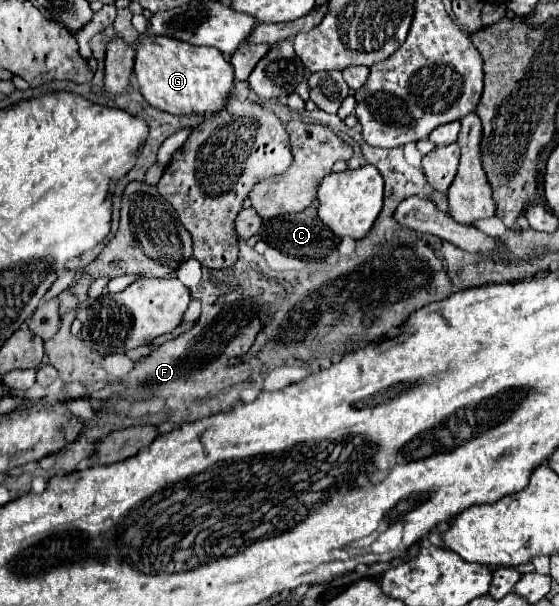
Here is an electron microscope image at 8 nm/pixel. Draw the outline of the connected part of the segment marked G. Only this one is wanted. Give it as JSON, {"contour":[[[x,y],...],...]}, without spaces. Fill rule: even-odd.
{"contour":[[[166,36],[154,38],[154,42],[144,40],[138,44],[134,74],[146,102],[174,116],[220,112],[234,88],[234,68],[222,52],[218,52],[218,48],[198,48]]]}

